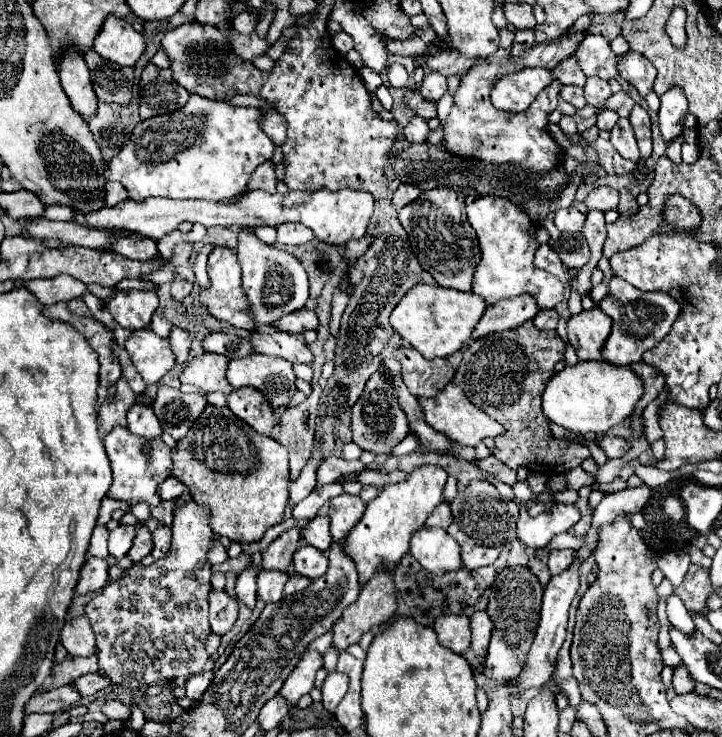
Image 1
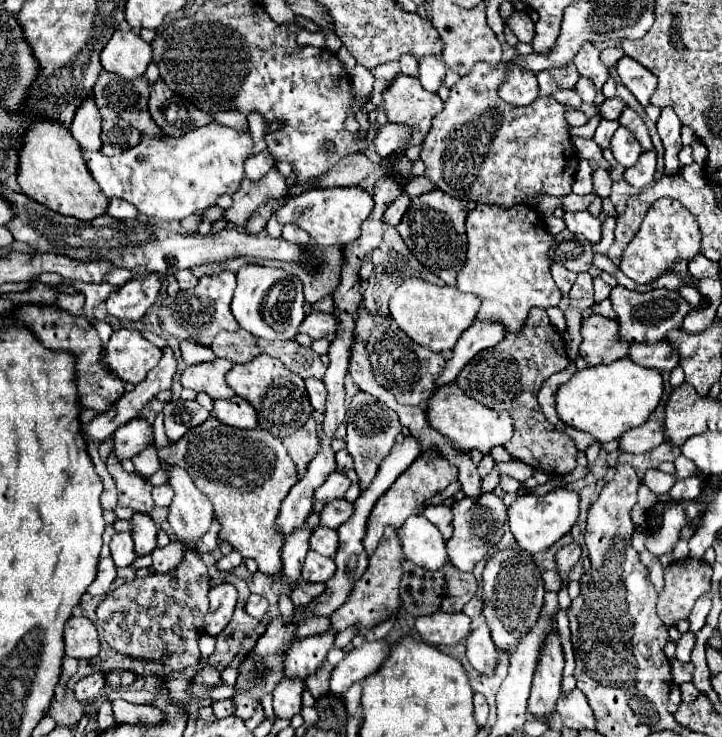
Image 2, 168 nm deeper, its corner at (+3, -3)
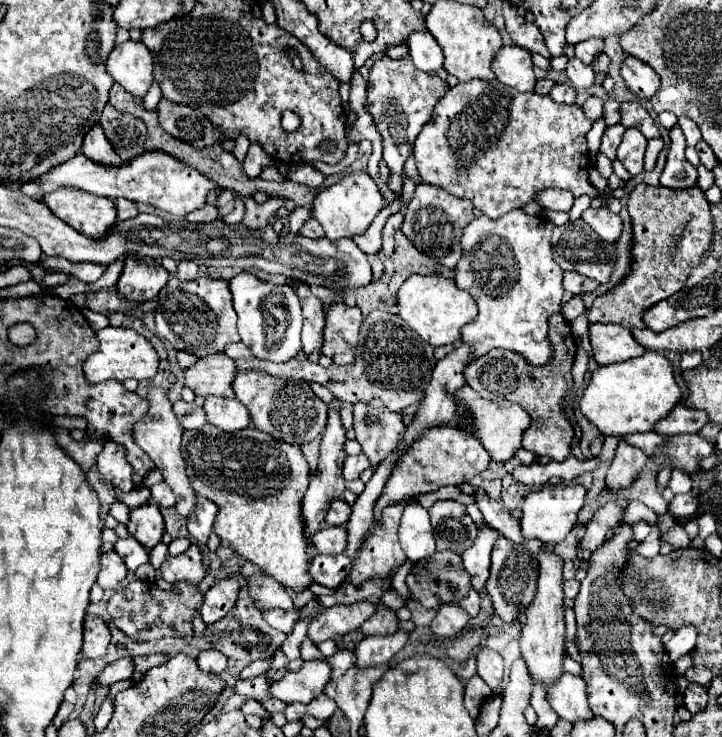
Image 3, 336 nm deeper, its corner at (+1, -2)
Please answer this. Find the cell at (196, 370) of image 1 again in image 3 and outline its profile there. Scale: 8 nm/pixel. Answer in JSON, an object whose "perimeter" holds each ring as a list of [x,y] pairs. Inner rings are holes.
{"perimeter":[[[213,354],[199,358],[197,364],[185,370],[185,386],[197,396],[223,396],[233,398],[233,376],[237,368],[225,354]]]}

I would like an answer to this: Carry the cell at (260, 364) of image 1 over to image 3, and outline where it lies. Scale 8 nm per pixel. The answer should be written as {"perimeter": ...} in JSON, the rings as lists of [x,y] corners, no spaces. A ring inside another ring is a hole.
{"perimeter":[[[245,370],[237,372],[233,380],[233,390],[235,398],[249,410],[255,428],[275,436],[277,440],[285,440],[293,446],[299,446],[317,438],[325,428],[327,404],[313,394],[311,386],[305,380],[285,380],[261,370]]]}

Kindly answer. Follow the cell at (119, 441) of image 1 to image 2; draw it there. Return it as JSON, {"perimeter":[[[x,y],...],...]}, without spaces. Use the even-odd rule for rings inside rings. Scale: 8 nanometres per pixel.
{"perimeter":[[[115,453],[109,455],[107,471],[117,485],[117,491],[119,491],[119,501],[117,503],[121,507],[131,507],[139,513],[149,513],[151,511],[151,507],[153,507],[153,499],[151,499],[153,485],[151,483],[147,483],[137,473],[127,473],[121,467],[121,463],[115,459]]]}

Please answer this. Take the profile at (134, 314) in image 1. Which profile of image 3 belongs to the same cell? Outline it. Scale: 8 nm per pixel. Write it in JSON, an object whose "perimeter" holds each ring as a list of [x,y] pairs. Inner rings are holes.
{"perimeter":[[[125,260],[123,274],[117,282],[117,296],[127,302],[153,300],[165,286],[169,272],[157,260]]]}

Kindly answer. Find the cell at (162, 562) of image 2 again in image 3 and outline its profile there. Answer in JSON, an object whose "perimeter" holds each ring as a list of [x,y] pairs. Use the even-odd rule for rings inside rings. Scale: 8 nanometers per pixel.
{"perimeter":[[[193,542],[187,552],[179,554],[179,556],[167,556],[167,560],[161,564],[159,568],[161,578],[165,582],[177,582],[177,580],[185,580],[189,584],[199,584],[207,572],[201,564],[201,550],[199,546]]]}

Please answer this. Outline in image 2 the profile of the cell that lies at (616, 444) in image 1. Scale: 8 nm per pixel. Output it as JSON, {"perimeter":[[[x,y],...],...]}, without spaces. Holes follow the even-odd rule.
{"perimeter":[[[651,417],[647,423],[643,423],[635,429],[629,429],[621,437],[619,447],[627,453],[647,453],[665,441],[667,441],[667,435],[663,433],[663,423]]]}

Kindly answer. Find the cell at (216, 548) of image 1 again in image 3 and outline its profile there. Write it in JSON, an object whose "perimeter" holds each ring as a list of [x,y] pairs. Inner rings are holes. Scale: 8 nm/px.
{"perimeter":[[[199,498],[199,510],[193,518],[188,518],[187,529],[189,534],[201,544],[206,544],[213,531],[213,524],[217,516],[217,506],[211,500]]]}

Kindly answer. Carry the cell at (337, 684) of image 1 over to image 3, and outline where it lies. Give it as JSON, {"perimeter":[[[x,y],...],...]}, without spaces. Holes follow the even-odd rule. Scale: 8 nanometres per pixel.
{"perimeter":[[[397,630],[395,634],[389,634],[389,636],[367,636],[367,638],[363,638],[355,648],[357,670],[363,670],[367,664],[369,666],[389,664],[393,660],[393,656],[405,646],[407,636],[409,634],[405,630]]]}

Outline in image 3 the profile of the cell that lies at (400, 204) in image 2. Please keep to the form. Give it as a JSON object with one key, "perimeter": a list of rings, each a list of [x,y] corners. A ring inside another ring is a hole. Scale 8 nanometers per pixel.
{"perimeter":[[[397,212],[397,214],[389,216],[389,220],[387,220],[385,228],[383,228],[383,252],[385,252],[387,258],[393,252],[393,234],[401,228],[401,224],[403,224],[403,212]]]}

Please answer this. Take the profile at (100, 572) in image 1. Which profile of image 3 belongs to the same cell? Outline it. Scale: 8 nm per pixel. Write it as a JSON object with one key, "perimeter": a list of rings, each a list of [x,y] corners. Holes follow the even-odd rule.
{"perimeter":[[[117,552],[101,554],[101,572],[99,572],[97,584],[103,590],[117,590],[121,580],[125,578],[125,574],[127,574],[127,568]]]}

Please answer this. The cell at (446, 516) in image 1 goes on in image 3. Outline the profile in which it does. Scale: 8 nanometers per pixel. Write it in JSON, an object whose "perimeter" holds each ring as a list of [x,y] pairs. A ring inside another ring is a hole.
{"perimeter":[[[437,500],[431,508],[431,524],[435,528],[437,550],[451,550],[451,552],[465,552],[473,544],[477,526],[465,512],[465,506],[455,500]]]}

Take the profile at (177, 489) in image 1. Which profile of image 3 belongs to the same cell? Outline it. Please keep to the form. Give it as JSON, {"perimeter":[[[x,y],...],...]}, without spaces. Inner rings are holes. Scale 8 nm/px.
{"perimeter":[[[159,482],[155,486],[151,486],[151,500],[159,506],[175,506],[175,496],[173,496],[173,490],[169,488],[169,484],[165,482]]]}

